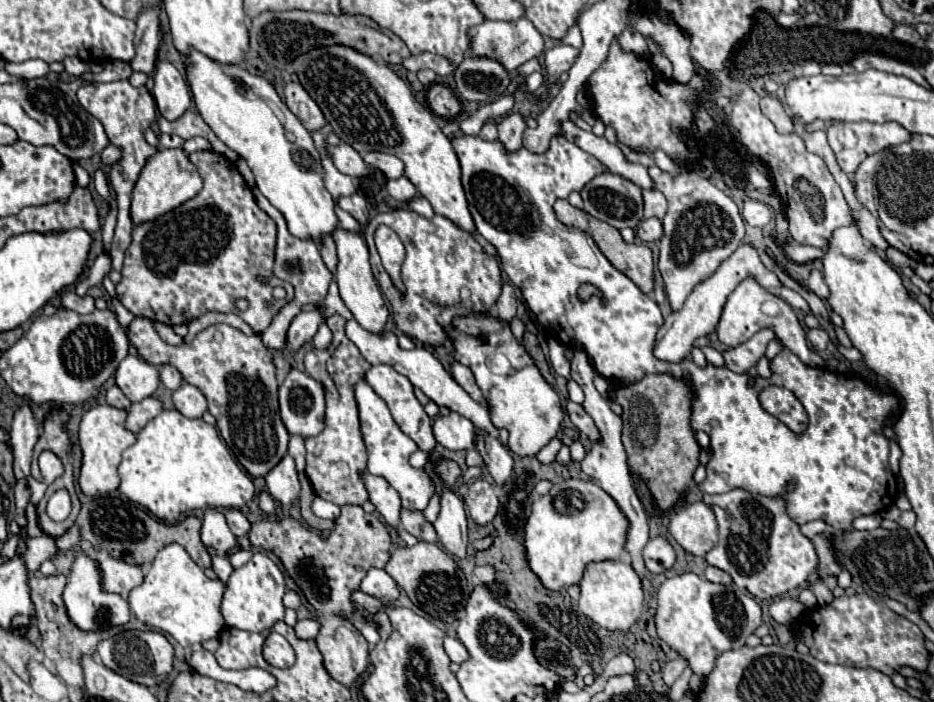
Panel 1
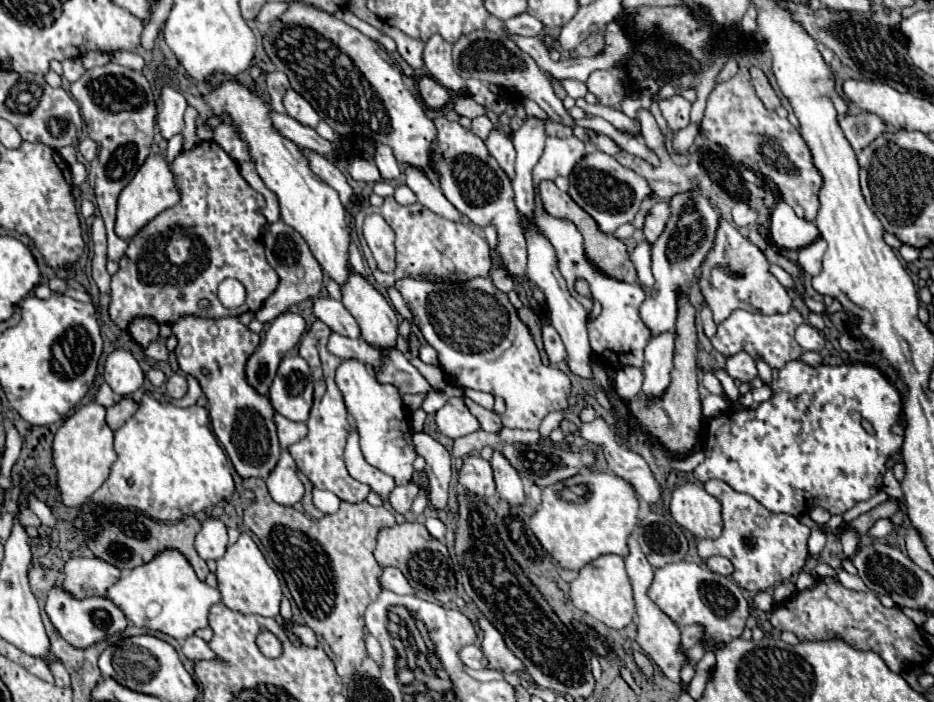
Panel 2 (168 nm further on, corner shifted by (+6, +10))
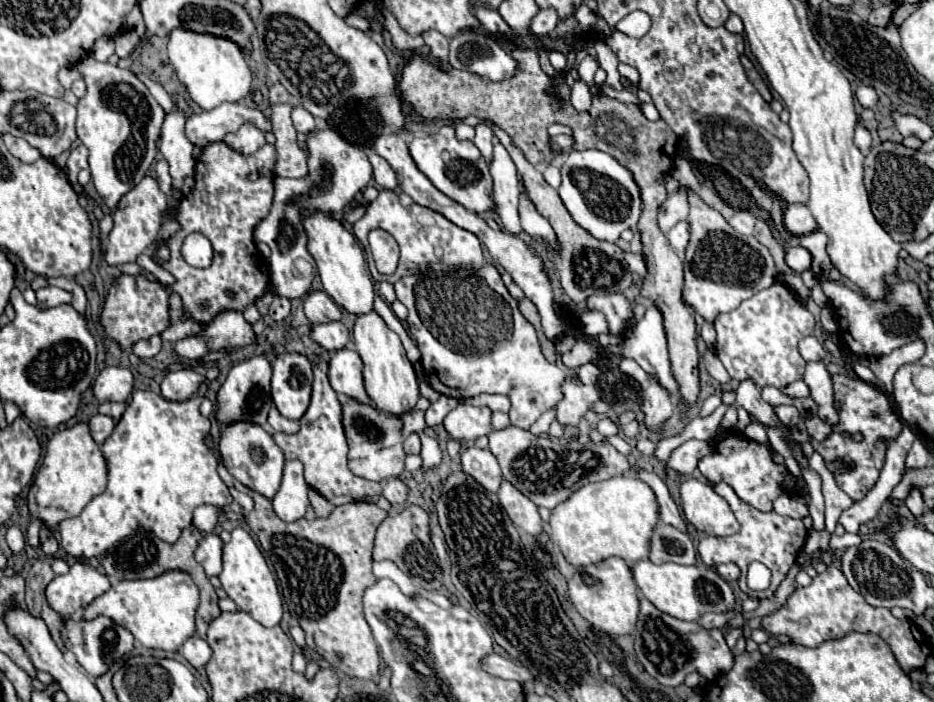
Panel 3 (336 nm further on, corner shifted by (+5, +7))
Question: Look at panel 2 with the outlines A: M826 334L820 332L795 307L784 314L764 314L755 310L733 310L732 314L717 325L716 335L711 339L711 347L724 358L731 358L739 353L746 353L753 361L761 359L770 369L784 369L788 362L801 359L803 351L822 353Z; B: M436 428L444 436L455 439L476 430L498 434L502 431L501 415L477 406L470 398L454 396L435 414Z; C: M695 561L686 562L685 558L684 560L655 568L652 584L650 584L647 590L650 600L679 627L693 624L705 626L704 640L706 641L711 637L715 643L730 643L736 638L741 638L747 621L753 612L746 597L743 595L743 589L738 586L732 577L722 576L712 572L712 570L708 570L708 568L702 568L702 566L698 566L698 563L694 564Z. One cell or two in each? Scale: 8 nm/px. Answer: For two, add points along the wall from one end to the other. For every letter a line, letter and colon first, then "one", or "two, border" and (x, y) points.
A: two, border (805, 321), (794, 332), (794, 339), (803, 350)
B: two, border (465, 397), (464, 402), (481, 428)
C: one

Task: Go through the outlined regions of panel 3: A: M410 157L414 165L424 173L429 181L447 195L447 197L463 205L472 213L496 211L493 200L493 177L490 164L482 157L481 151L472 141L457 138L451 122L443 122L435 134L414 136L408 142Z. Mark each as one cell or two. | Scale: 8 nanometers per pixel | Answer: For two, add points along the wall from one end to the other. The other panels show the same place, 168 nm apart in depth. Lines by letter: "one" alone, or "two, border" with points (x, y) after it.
A: one

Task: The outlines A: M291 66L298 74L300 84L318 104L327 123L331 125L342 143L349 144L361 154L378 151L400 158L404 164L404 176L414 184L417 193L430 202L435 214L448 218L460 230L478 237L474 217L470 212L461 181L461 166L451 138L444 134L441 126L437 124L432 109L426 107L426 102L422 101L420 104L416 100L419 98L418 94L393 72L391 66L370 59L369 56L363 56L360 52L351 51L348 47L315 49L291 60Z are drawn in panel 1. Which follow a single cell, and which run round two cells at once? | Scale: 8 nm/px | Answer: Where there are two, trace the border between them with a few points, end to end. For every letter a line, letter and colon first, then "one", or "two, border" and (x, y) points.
A: one

